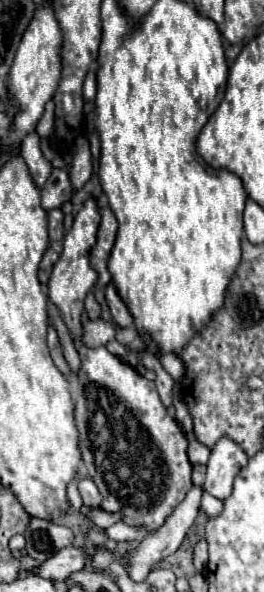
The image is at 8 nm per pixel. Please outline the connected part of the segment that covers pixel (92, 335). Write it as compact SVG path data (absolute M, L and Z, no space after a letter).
M98 318L98 320L88 320L86 324L84 324L84 336L82 336L82 342L86 344L86 346L90 346L90 348L98 348L98 346L104 346L104 344L108 344L110 340L114 340L114 336L116 336L116 330L118 330L118 326L110 320L102 320L102 318Z

